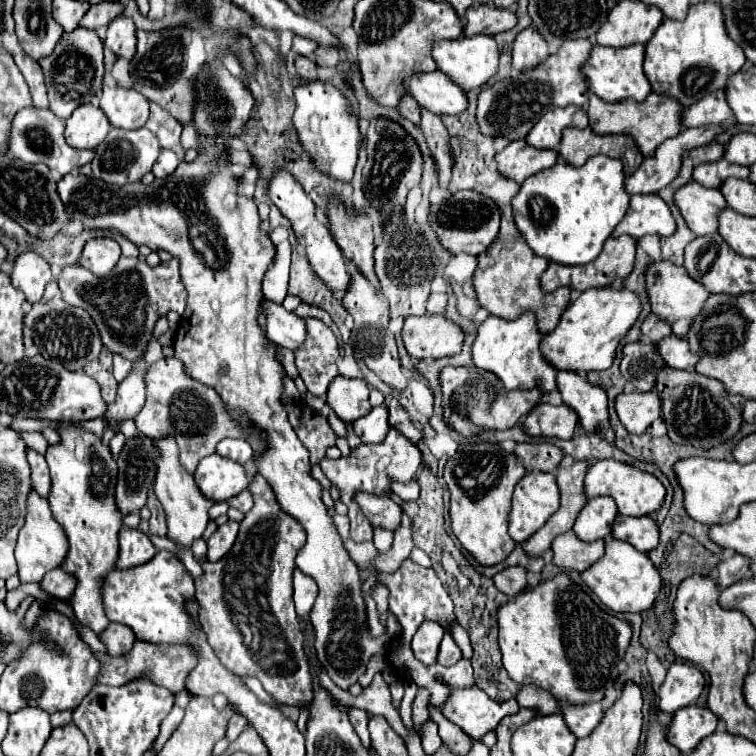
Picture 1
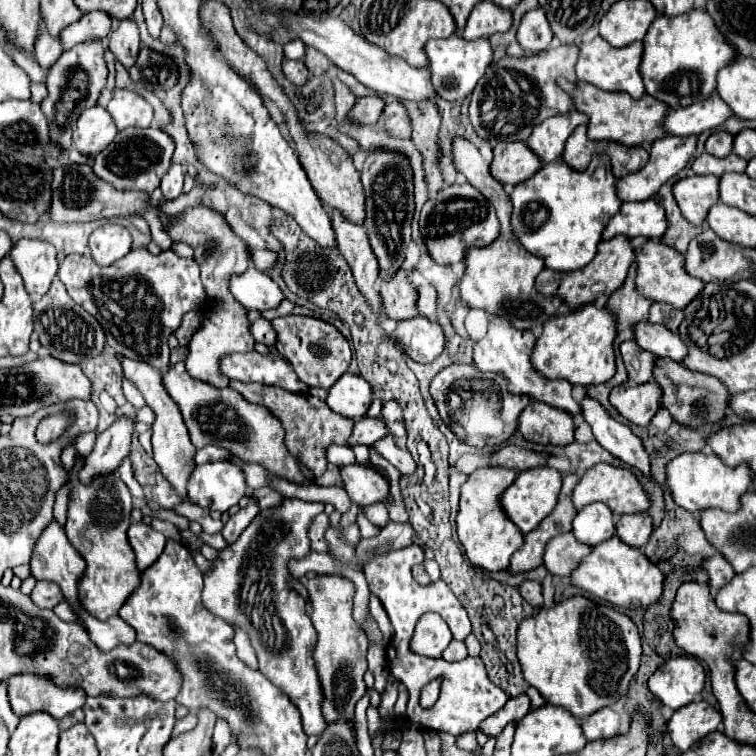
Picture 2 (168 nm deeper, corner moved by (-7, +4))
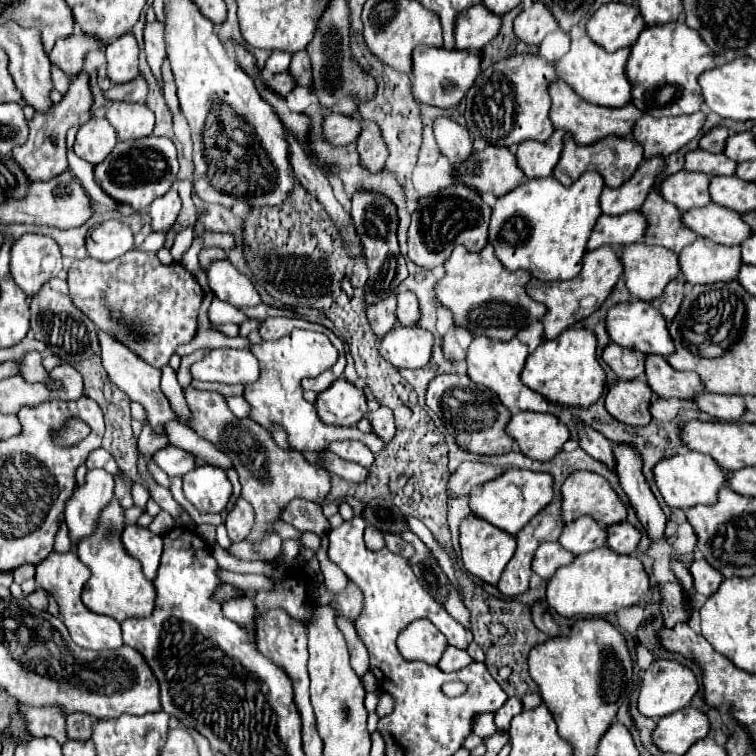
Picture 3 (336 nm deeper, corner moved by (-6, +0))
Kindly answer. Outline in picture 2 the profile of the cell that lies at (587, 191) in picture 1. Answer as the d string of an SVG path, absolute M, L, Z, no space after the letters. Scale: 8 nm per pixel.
M595 153L585 171L575 171L565 163L543 165L511 193L515 235L533 255L545 257L545 267L555 271L581 269L593 261L607 223L623 205L615 185L607 153Z

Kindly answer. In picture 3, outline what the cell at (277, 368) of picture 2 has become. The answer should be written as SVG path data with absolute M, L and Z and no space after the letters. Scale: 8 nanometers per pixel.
M212 349L202 361L190 365L192 379L220 383L250 383L260 373L258 361L244 349Z

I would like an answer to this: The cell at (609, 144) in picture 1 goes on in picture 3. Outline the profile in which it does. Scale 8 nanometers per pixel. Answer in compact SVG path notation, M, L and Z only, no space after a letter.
M568 135L562 139L564 147L560 153L560 161L554 169L554 177L564 185L572 185L584 171L598 171L604 177L604 185L606 187L620 187L640 165L642 157L642 145L638 145L638 141L634 141L632 137L604 137L598 143L592 145L576 145L572 139L568 139Z

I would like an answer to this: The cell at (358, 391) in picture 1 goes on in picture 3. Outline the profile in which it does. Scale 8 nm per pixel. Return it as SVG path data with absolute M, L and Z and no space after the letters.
M338 379L330 389L318 395L316 411L326 425L356 425L366 415L368 407L362 389L346 379Z

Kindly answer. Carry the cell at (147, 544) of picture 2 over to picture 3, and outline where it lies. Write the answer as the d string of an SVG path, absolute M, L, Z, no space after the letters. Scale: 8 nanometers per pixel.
M126 525L126 529L122 531L122 545L130 557L142 563L146 579L152 581L160 565L162 537L154 535L152 531L140 525Z

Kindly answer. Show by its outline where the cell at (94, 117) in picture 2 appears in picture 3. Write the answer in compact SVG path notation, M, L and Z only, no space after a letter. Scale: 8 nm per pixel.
M92 117L78 129L74 141L74 153L92 165L98 165L106 159L106 155L114 149L116 143L118 137L114 133L114 127L106 119Z

